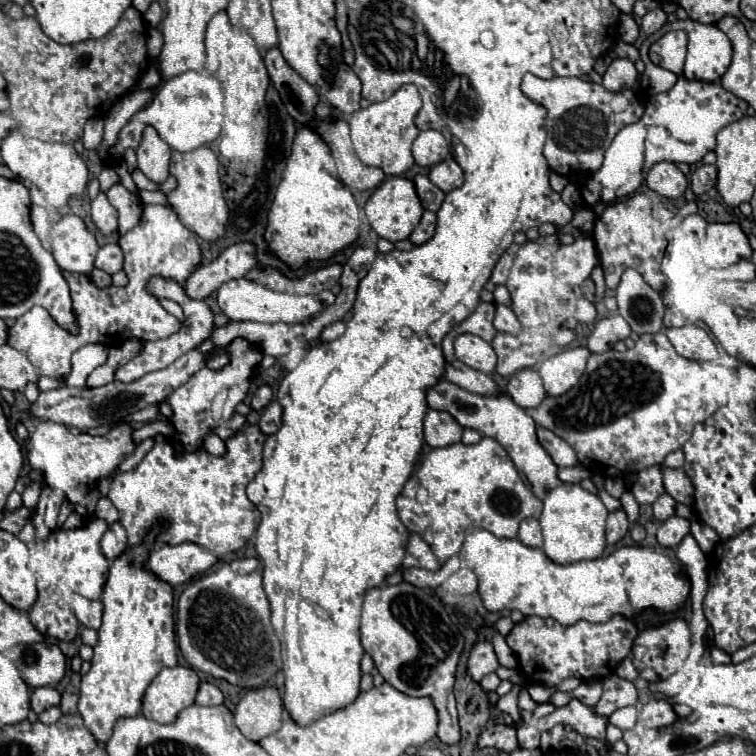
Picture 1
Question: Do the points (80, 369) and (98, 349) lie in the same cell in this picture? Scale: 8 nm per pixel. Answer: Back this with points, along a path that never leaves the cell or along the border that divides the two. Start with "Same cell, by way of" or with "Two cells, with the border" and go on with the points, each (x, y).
Same cell, by way of (86, 358)

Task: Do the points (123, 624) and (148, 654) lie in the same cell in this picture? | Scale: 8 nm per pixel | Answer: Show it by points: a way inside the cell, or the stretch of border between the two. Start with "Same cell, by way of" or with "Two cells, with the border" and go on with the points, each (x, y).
Same cell, by way of (144, 650)

